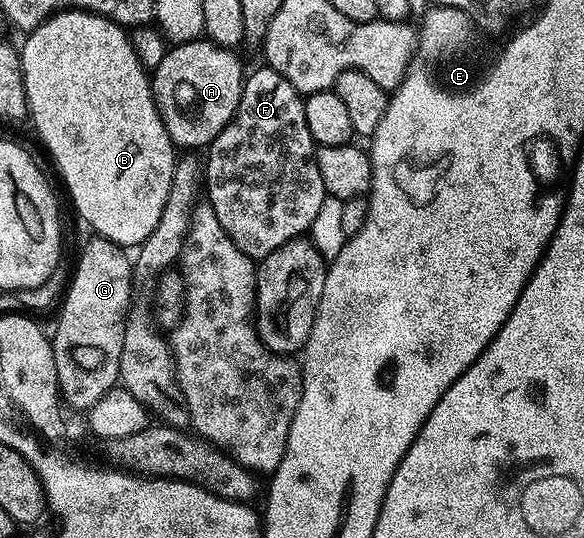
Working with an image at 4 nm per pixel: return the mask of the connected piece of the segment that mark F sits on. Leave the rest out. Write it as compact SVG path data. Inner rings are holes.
M269 67L261 68L256 70L251 77L249 74L243 80L242 94L240 95L239 106L236 107L235 115L224 126L223 130L216 135L214 141L209 144L208 152L210 154L206 157L206 165L204 161L204 177L206 173L205 200L212 207L212 211L216 211L216 219L220 219L220 227L224 227L228 239L232 239L232 243L236 243L236 247L240 247L240 251L244 251L244 255L248 255L251 259L267 257L269 253L276 251L276 247L288 243L294 237L303 236L313 226L316 215L320 215L320 207L328 196L324 187L324 179L320 179L320 171L316 167L316 159L314 158L316 146L312 135L308 131L308 119L304 119L306 102L303 94L298 93L296 87L292 87L292 83L288 83L288 79L284 79L284 75L280 75L276 70Z

